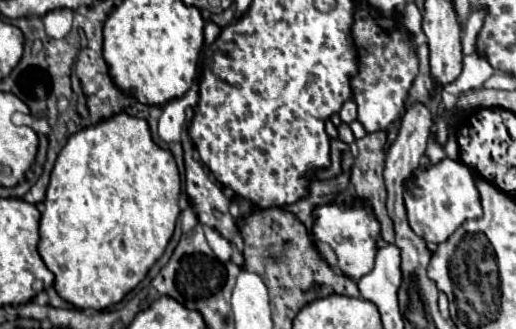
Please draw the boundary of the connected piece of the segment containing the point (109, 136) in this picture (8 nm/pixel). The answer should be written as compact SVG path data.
M120 113L120 117L110 117L108 121L100 121L96 125L90 125L90 127L84 127L80 129L78 133L70 135L68 137L68 143L62 147L62 151L58 153L56 157L56 163L54 163L54 169L52 169L52 175L50 175L50 185L46 189L46 199L44 199L44 213L42 213L42 219L40 219L40 243L38 243L38 253L42 257L42 261L46 263L46 267L54 273L56 281L54 281L54 287L56 291L66 299L70 301L74 307L78 309L106 309L114 303L118 303L128 291L132 291L148 273L148 269L154 265L154 261L164 253L172 233L174 233L174 227L176 227L176 221L178 221L178 215L180 215L180 207L178 207L178 195L180 195L180 187L182 187L182 181L180 181L180 173L178 173L178 167L176 167L176 161L172 157L172 153L168 149L162 149L154 143L152 139L152 133L150 133L150 127L146 123L146 119L140 119L140 117L132 117L132 115L126 115L126 113Z

